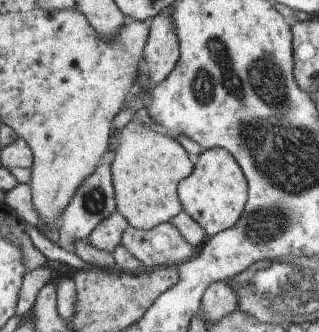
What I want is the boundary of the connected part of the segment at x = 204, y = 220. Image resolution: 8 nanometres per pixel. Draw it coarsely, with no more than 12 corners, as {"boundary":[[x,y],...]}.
{"boundary":[[225,149],[196,158],[180,183],[183,212],[210,237],[238,221],[247,200]]}

